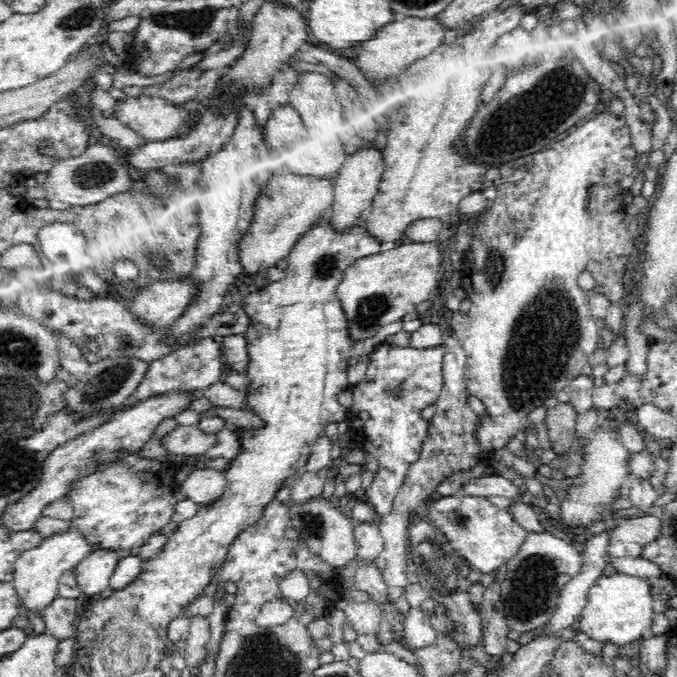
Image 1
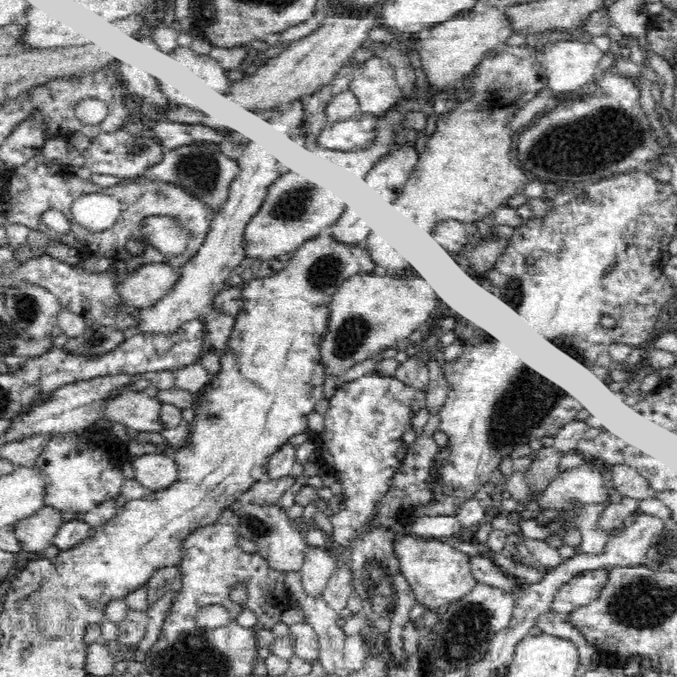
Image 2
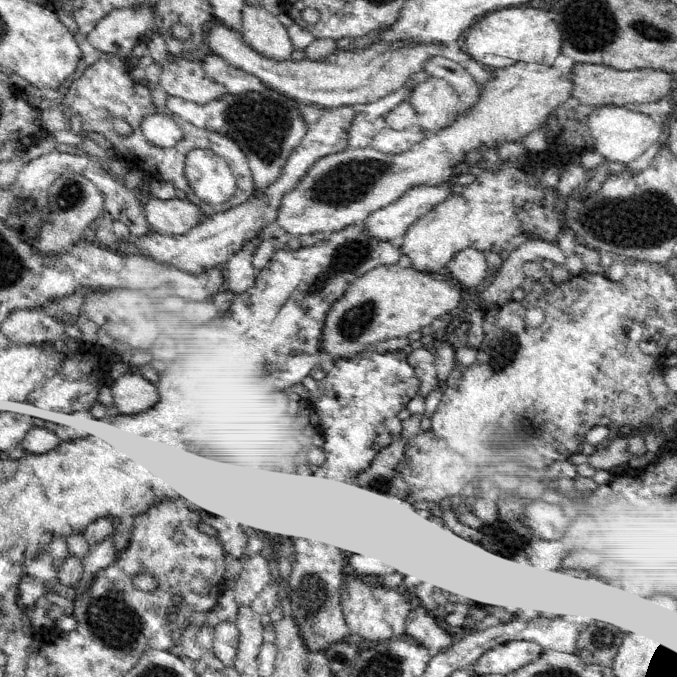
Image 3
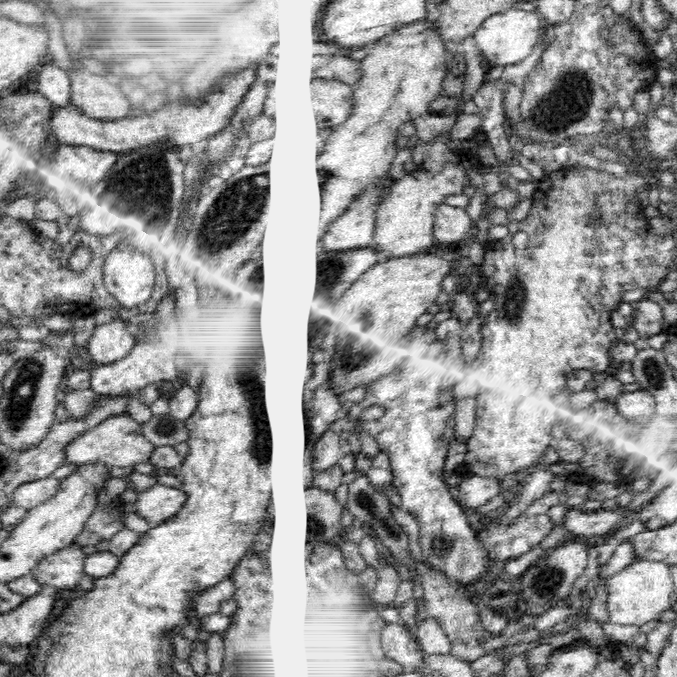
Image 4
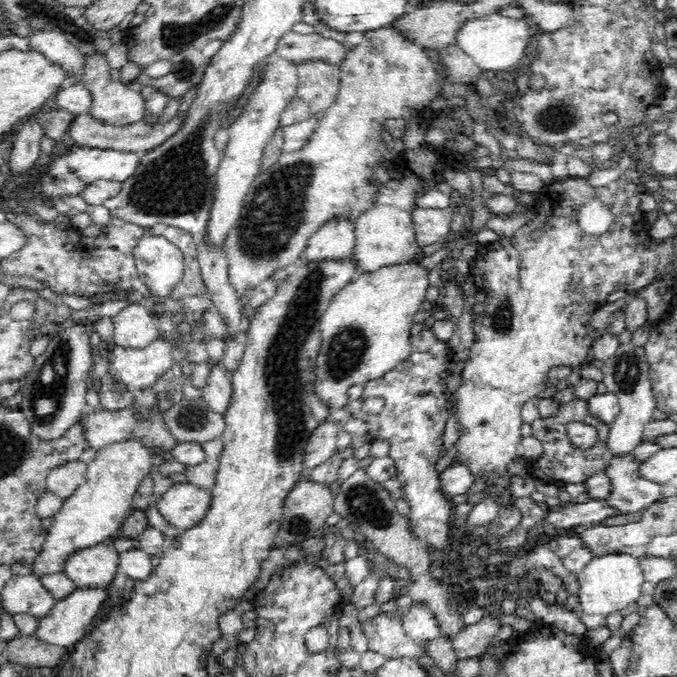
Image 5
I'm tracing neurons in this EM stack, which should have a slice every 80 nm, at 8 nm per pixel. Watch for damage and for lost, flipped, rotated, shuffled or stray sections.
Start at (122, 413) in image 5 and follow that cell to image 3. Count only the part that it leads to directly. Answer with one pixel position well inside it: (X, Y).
(130, 317)

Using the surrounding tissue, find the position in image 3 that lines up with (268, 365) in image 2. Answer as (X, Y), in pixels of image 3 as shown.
(274, 324)

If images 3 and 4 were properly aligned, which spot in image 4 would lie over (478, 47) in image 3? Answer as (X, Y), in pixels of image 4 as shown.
(336, 33)

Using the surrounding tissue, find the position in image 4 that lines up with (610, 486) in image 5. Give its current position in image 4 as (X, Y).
(654, 486)

